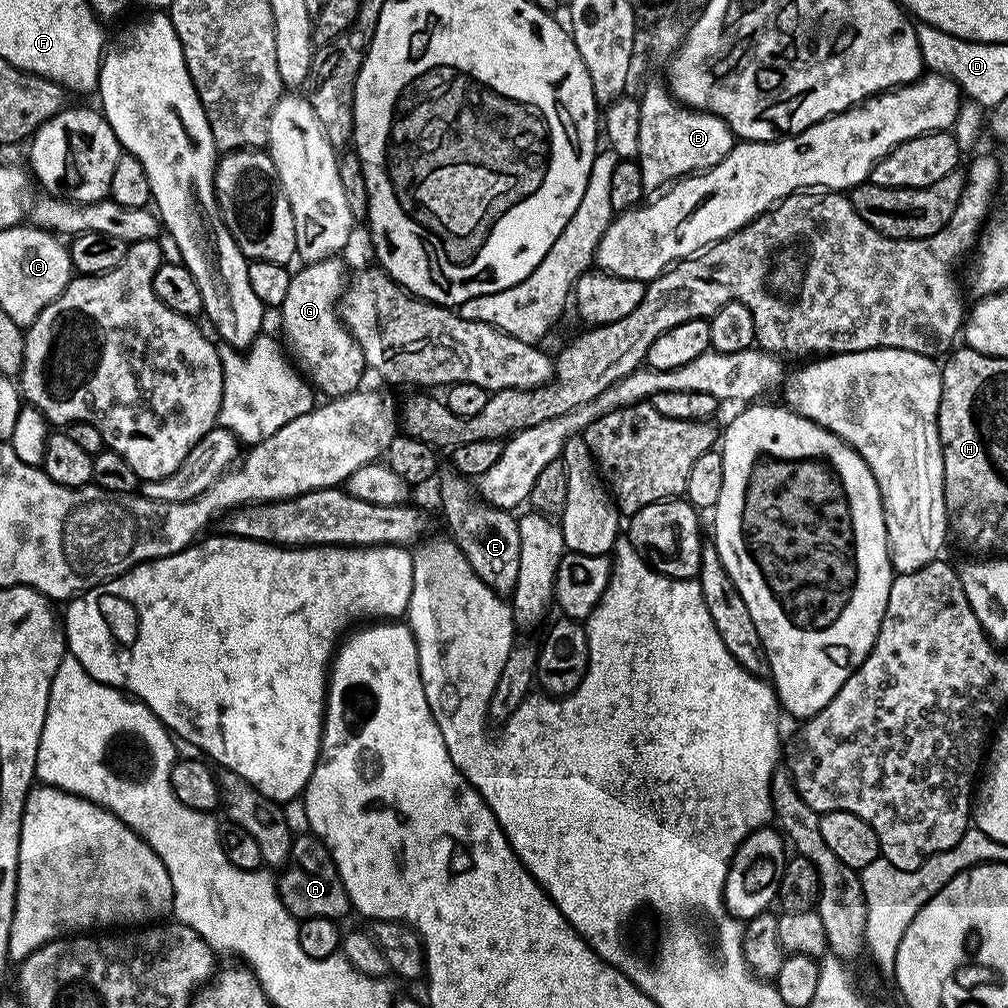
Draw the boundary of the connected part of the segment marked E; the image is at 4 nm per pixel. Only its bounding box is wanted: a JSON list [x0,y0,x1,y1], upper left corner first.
[440,470,519,598]

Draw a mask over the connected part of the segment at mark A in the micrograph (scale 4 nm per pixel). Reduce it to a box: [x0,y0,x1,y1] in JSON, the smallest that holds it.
[278,834,352,922]

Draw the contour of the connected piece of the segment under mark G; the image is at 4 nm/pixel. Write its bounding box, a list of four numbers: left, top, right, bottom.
[278,256,366,398]

